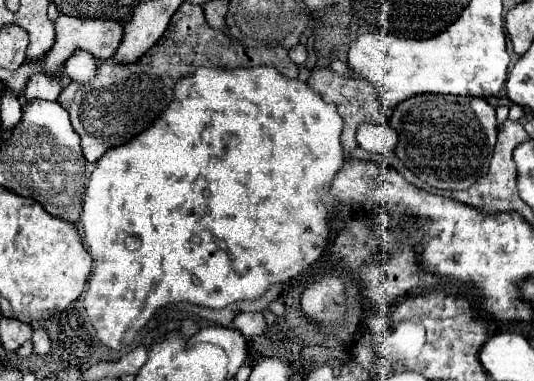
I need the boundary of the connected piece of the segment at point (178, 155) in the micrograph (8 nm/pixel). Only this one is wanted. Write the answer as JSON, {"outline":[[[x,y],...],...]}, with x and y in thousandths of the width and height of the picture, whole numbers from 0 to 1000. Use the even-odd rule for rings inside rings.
{"outline":[[[485,171],[485,176],[451,176],[433,186],[403,181],[403,176],[388,176],[388,181],[373,176],[361,197],[339,207],[328,223],[328,260],[320,265],[313,291],[294,312],[294,323],[287,323],[275,344],[268,344],[249,370],[200,396],[182,423],[159,501],[152,585],[159,606],[163,659],[174,675],[174,711],[159,769],[159,811],[185,895],[204,916],[230,916],[249,895],[257,869],[287,832],[287,822],[316,795],[343,790],[376,806],[418,811],[421,801],[440,790],[485,785],[511,743],[541,738],[564,722],[579,696],[586,696],[601,675],[616,622],[620,559],[612,549],[609,517],[620,496],[631,449],[646,423],[642,386],[635,370],[639,333],[642,333],[642,312],[635,307],[631,286],[620,270],[609,270],[590,239],[579,234],[575,218],[537,207],[511,176]],[[328,428],[339,449],[324,449]]]}

